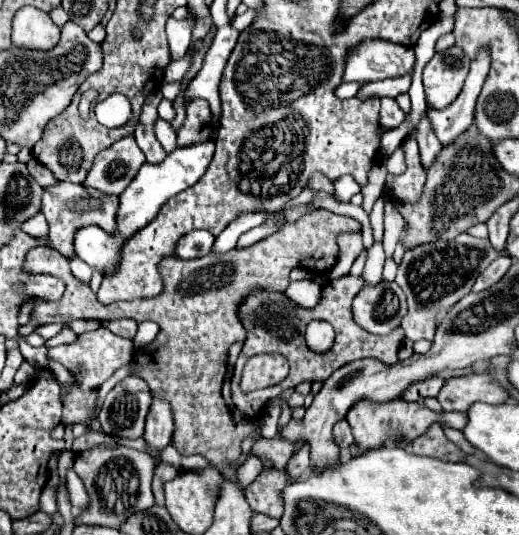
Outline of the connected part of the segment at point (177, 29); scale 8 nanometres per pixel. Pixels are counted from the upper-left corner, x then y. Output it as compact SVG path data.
M169 18L169 22L167 22L167 40L169 40L171 60L179 60L187 54L193 24L195 24L195 20L187 20L187 18L173 20L173 18Z

